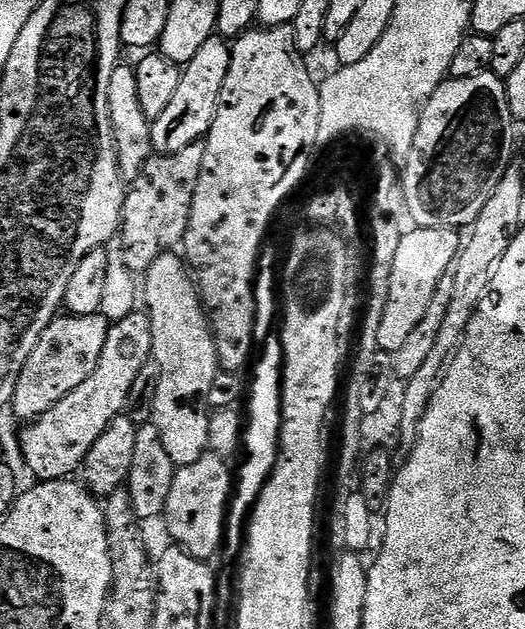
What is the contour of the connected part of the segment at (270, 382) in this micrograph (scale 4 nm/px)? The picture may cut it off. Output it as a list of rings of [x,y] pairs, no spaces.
[[[273,335],[273,338],[265,345],[265,354],[262,355],[261,362],[257,365],[257,374],[253,377],[253,385],[251,381],[251,392],[247,397],[247,405],[249,401],[249,417],[247,413],[247,428],[243,433],[243,449],[244,452],[249,452],[249,458],[246,459],[245,470],[241,473],[241,477],[245,481],[253,481],[256,477],[261,477],[260,479],[268,478],[273,465],[277,462],[281,439],[281,383],[283,380],[284,360],[285,352],[281,346],[280,336]]]

